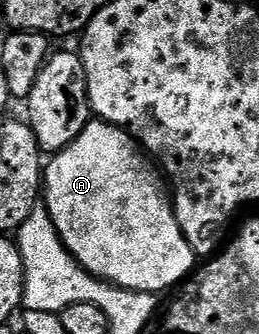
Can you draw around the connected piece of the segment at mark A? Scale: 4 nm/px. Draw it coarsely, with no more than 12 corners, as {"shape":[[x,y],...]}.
{"shape":[[91,118],[44,167],[89,275],[177,288],[196,256],[129,131]]}

